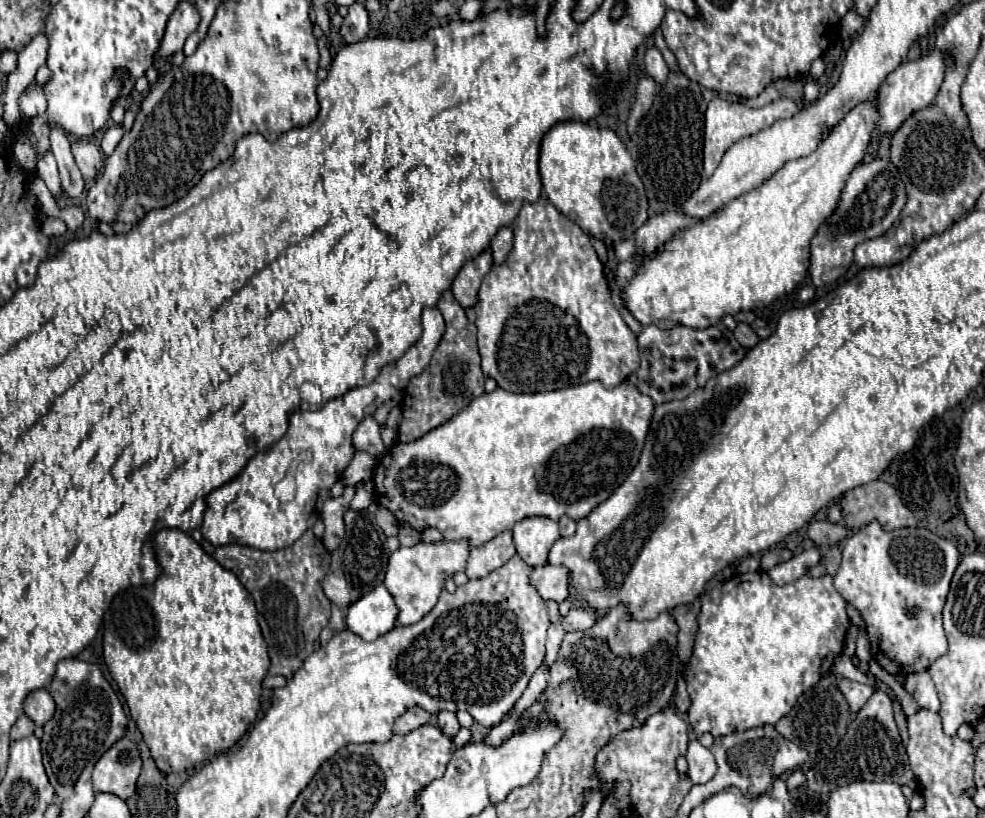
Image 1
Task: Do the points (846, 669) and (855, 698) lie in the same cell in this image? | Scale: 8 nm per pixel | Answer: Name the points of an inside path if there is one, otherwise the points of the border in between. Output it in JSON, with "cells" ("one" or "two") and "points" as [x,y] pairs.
{"cells":"two","points":[[839,679],[851,679],[852,681],[857,681],[858,683],[866,684],[876,689]]}

